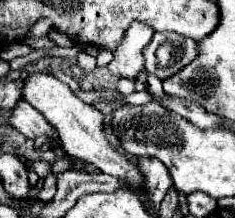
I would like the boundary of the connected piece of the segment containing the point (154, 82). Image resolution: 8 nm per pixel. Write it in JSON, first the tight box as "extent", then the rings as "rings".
{"extent":[143,68,164,99],"rings":[[[143,68],[148,76],[148,87],[150,92],[152,92],[157,98],[162,99],[164,92],[162,90],[162,80],[160,80],[155,74],[149,73],[145,68]]]}

